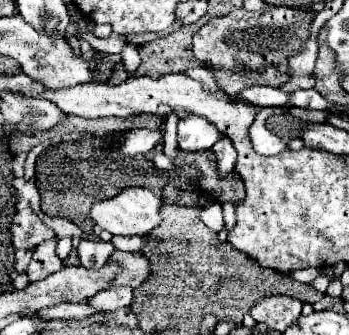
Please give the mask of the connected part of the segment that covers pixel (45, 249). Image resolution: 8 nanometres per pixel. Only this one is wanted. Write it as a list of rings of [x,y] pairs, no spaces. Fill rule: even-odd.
[[[48,239],[36,247],[34,257],[26,269],[30,281],[42,281],[44,277],[62,269],[62,261],[60,257],[56,257],[54,249],[56,249],[56,239]]]

